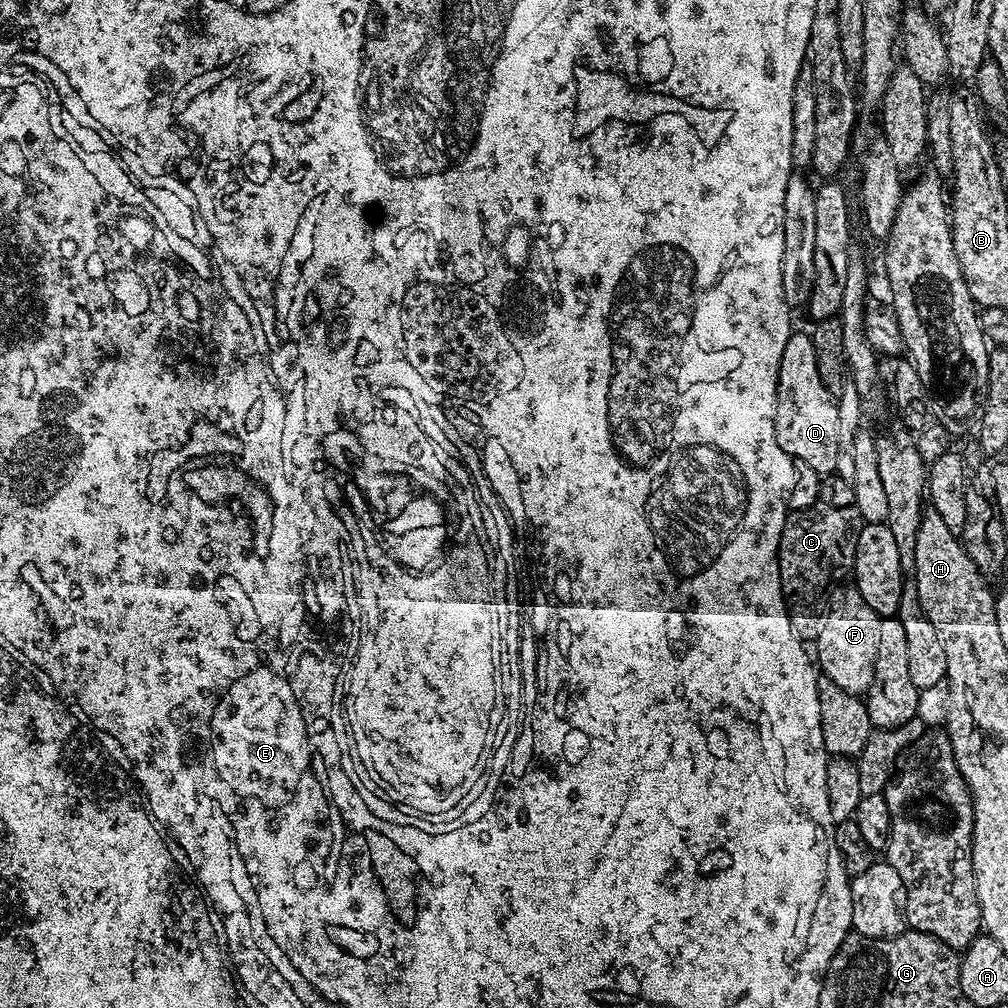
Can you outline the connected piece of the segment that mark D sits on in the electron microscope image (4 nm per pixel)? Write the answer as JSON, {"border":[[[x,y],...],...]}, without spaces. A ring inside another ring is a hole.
{"border":[[[793,331],[786,342],[786,350],[782,350],[782,362],[778,370],[778,386],[776,387],[776,441],[793,461],[801,460],[810,466],[810,470],[821,474],[835,473],[838,466],[838,400],[837,397],[822,386],[822,378],[818,378],[818,362],[814,358],[814,342],[807,331]]]}

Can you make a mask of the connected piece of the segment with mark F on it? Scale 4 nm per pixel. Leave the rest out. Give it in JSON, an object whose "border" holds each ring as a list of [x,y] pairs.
{"border":[[[833,587],[826,601],[824,621],[814,641],[814,660],[823,679],[842,686],[847,692],[864,694],[870,682],[874,682],[874,657],[878,655],[878,626],[882,618],[870,610],[857,588],[840,587]]]}

